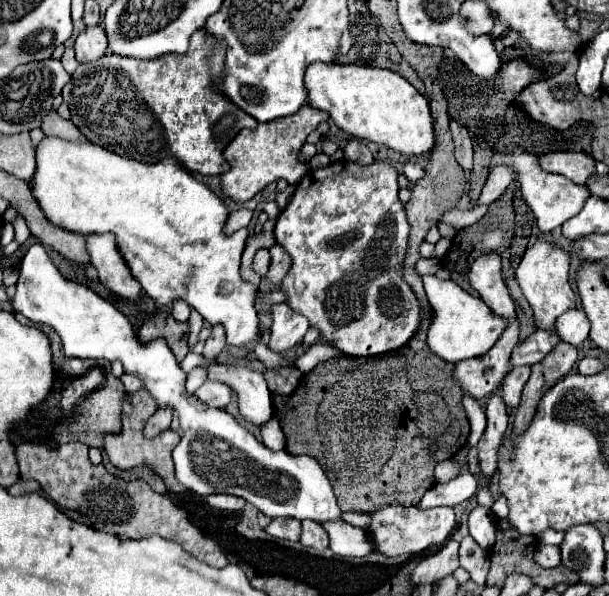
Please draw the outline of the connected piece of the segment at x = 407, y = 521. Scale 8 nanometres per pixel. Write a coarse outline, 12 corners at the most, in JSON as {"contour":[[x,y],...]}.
{"contour":[[452,507],[369,513],[373,547],[417,555],[456,529]]}

